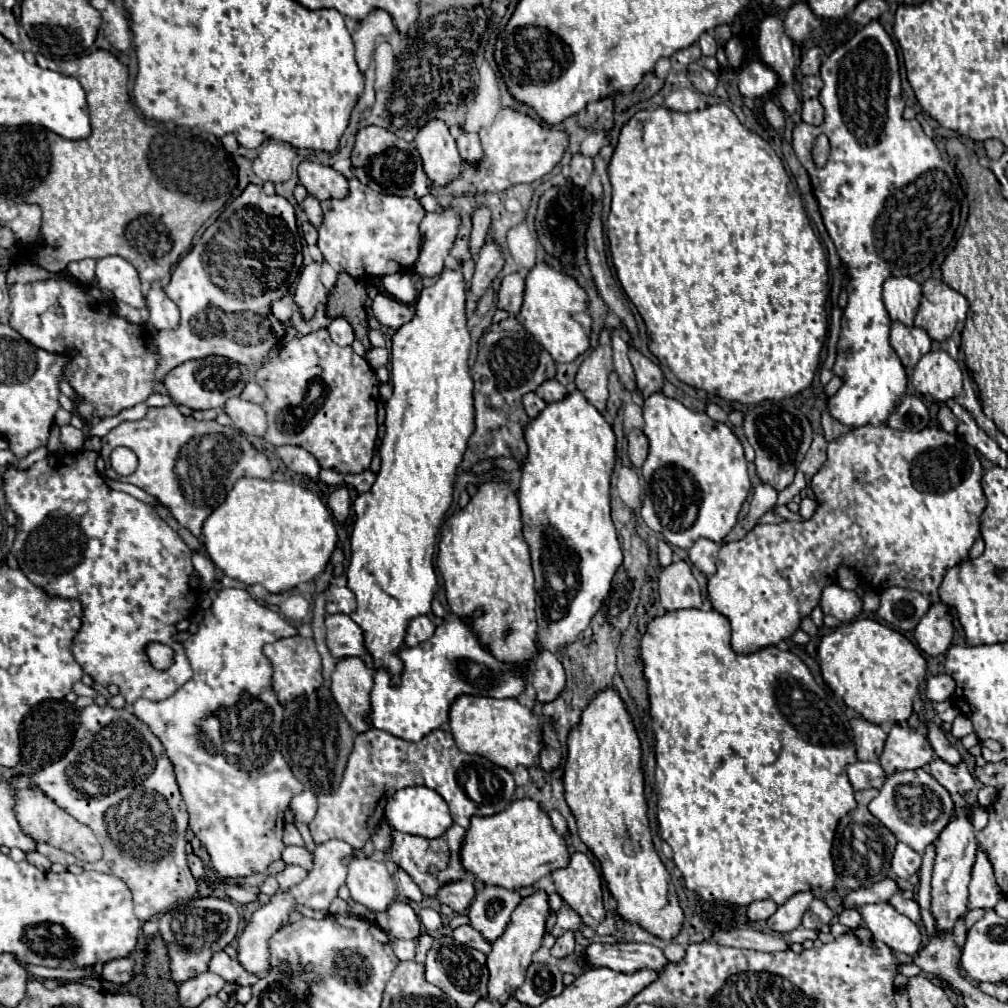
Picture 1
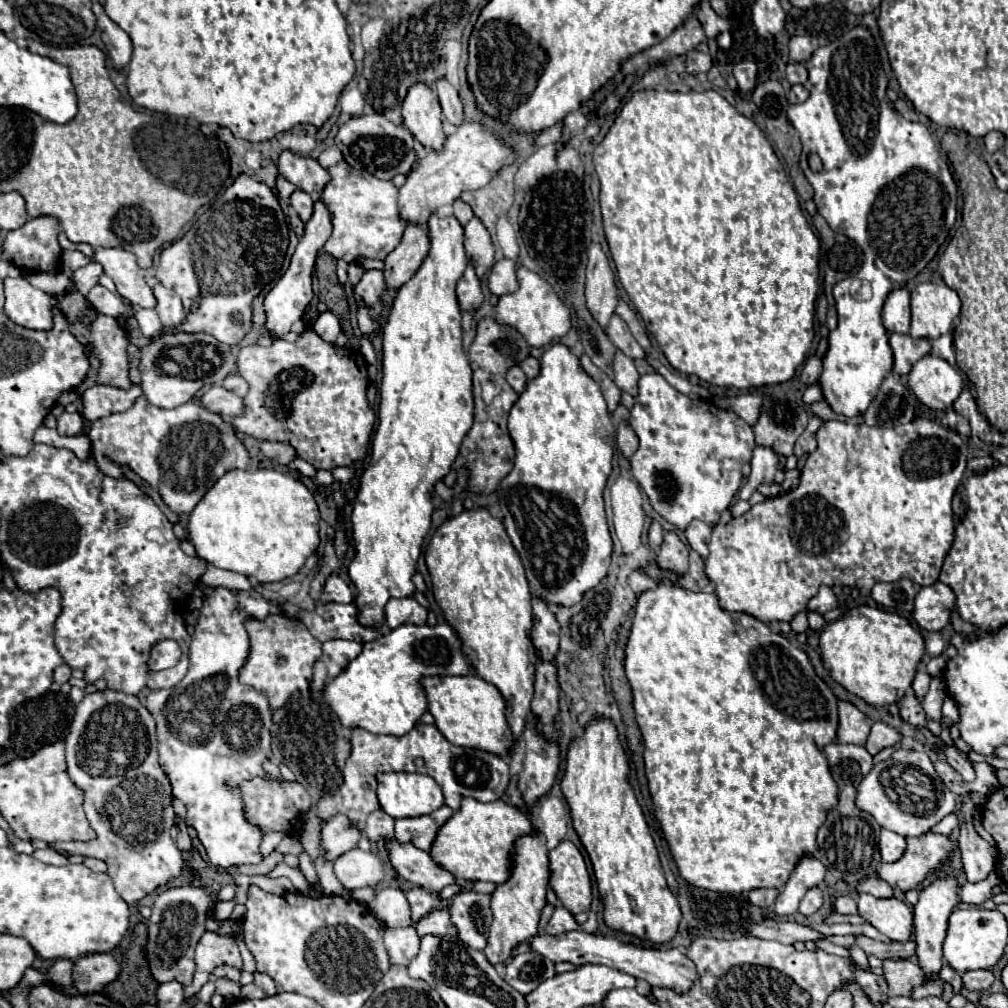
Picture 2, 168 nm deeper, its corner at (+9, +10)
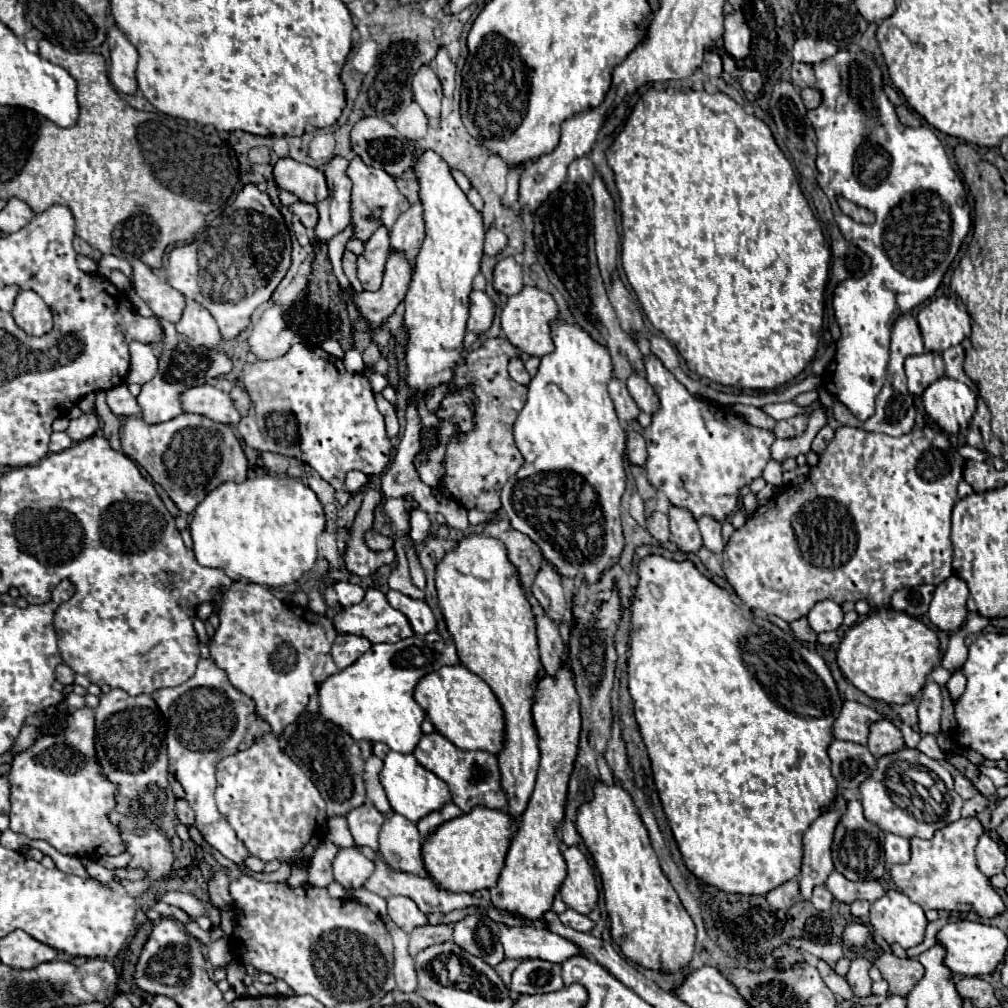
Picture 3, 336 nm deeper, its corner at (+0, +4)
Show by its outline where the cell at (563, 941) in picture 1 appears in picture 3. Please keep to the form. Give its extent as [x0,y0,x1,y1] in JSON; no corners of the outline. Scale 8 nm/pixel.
[560,908,594,932]

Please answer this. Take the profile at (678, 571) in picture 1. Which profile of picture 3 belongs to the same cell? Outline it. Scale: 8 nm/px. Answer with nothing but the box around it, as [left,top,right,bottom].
[668,506,702,552]

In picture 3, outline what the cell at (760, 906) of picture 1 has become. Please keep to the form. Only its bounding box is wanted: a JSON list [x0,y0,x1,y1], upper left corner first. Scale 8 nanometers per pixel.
[766,880,800,910]

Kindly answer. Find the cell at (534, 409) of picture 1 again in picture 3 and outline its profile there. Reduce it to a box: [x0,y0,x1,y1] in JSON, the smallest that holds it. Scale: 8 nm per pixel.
[508,356,530,384]

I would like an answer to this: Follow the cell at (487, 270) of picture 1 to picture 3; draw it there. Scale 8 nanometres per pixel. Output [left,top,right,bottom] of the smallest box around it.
[468,290,494,334]

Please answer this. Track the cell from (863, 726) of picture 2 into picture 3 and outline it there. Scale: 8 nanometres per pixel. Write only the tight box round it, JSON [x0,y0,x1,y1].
[834,702,884,744]

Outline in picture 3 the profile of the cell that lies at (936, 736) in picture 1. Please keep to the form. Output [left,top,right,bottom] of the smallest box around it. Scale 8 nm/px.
[976,774,996,796]

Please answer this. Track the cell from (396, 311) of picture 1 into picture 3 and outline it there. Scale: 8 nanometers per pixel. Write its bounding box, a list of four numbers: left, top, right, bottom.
[356,226,390,290]

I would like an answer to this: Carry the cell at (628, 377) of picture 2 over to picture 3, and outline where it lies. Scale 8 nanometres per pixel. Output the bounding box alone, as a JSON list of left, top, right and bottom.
[626,374,660,414]

